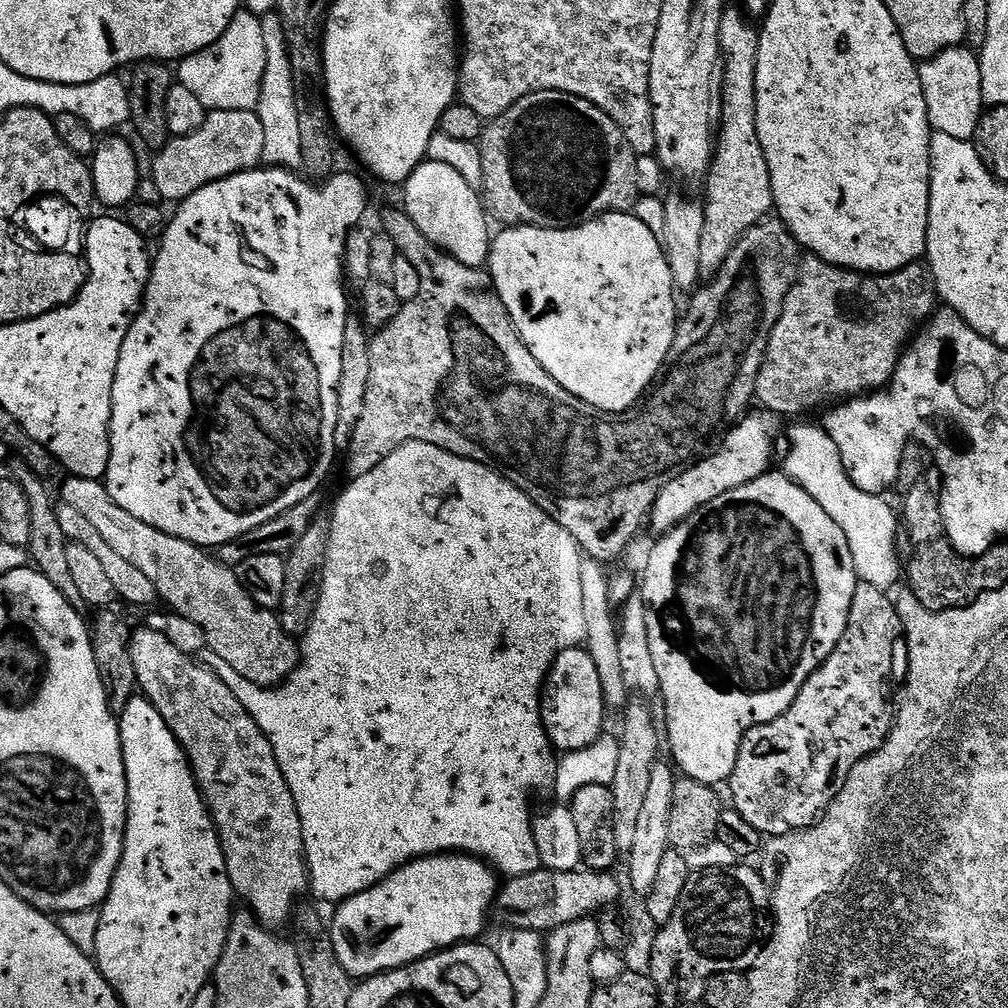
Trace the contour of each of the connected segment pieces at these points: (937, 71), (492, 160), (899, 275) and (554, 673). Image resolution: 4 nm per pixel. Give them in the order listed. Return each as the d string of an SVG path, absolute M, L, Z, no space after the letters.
M967 46L945 48L937 56L919 65L920 81L924 87L928 121L933 132L941 132L953 138L972 140L980 125L980 117L986 111L982 98L982 70L980 57Z
M535 92L522 98L510 110L497 116L484 129L484 135L478 141L480 157L482 158L482 199L485 209L493 221L501 220L504 226L534 226L535 228L576 228L580 224L590 222L603 216L605 212L632 212L642 195L640 189L640 168L636 151L626 142L622 130L598 106L565 92Z
M805 255L800 262L796 284L790 290L782 314L770 334L764 365L756 383L759 407L777 417L800 416L823 404L832 406L837 402L847 402L891 385L906 345L937 308L936 280L927 263L917 262L897 272L865 274L849 272L847 268L827 264L817 256Z
M587 647L562 650L562 654L558 654L552 663L548 678L544 681L544 690L540 693L540 716L553 749L565 754L591 746L600 736L605 735L604 712L606 705L602 681L598 679L594 658L590 658Z

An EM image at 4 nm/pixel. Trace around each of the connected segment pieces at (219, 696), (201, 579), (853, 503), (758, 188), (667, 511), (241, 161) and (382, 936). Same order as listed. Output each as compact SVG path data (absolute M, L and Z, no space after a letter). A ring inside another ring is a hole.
M140 628L137 632L135 629L131 633L130 643L139 691L145 700L155 706L158 714L162 714L166 726L170 726L174 738L188 757L188 765L196 777L196 787L200 789L204 804L208 807L208 815L220 838L233 893L249 904L245 905L265 928L280 930L287 920L289 923L293 919L294 909L301 899L299 896L309 891L310 881L308 862L304 859L298 806L294 802L294 794L290 794L290 786L286 786L286 778L274 758L274 750L266 734L262 734L242 702L234 698L230 686L226 686L219 671L211 672L195 664L178 645L171 644L162 633L152 628Z
M69 475L68 481L60 488L60 500L66 506L74 506L93 524L94 530L106 538L106 542L116 553L122 554L130 566L138 566L150 582L154 582L156 595L165 600L180 616L185 616L196 628L204 631L204 640L208 648L221 660L221 665L230 670L238 670L242 678L254 682L263 688L275 688L284 683L298 663L298 644L280 624L279 615L271 608L260 608L250 598L250 594L236 577L235 571L220 563L215 555L209 554L199 544L192 544L180 536L171 536L138 518L134 514L126 514L122 506L118 506L110 498L107 487L99 480L83 480L80 476Z
M800 424L788 432L788 453L782 465L784 475L789 476L838 526L842 526L842 534L846 534L846 542L850 542L850 554L854 554L854 570L859 583L878 586L892 590L896 579L902 576L902 560L896 557L896 526L898 530L898 512L884 501L883 495L866 494L866 490L858 490L854 482L846 474L842 458L838 454L838 446L829 438L823 427L812 424Z
M739 7L724 9L720 27L720 51L724 62L724 80L720 83L720 135L716 155L708 170L708 200L703 201L701 277L711 278L723 268L734 246L755 224L762 224L774 212L774 194L770 166L758 142L758 106L756 71L758 70L759 31L751 28L749 17Z
M756 410L745 415L739 424L735 424L724 435L712 455L696 461L681 476L668 481L652 507L650 528L652 524L656 534L670 532L683 520L693 516L699 508L705 508L707 504L714 502L714 498L722 498L722 494L730 490L738 490L738 486L746 486L746 482L754 482L759 476L769 471L773 467L772 451L776 448L775 422L777 423L764 410Z
M209 112L206 122L194 134L169 139L168 143L155 153L152 180L156 183L157 194L161 196L159 199L179 202L202 190L202 186L210 186L239 172L249 172L263 161L264 145L265 131L262 130L256 112Z
M449 852L411 860L384 880L379 880L373 888L354 894L335 909L336 917L330 920L330 931L338 962L342 962L349 976L367 978L390 972L393 968L402 968L405 964L415 964L417 960L453 948L455 944L475 941L488 920L490 924L497 891L497 873L477 857Z

